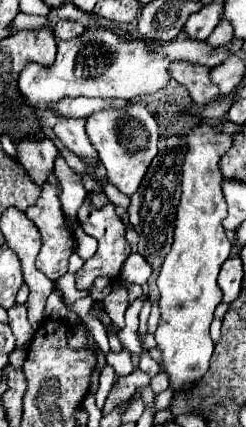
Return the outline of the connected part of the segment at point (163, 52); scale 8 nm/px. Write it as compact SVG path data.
M98 29L94 33L86 31L82 37L58 43L58 57L54 65L26 65L20 73L20 93L26 97L28 105L38 107L40 103L52 105L64 97L116 97L132 101L140 95L156 93L170 83L170 63L188 61L194 65L204 65L208 69L222 65L228 59L228 47L212 47L206 41L182 39L170 43L150 43L144 39L122 39L108 29Z

